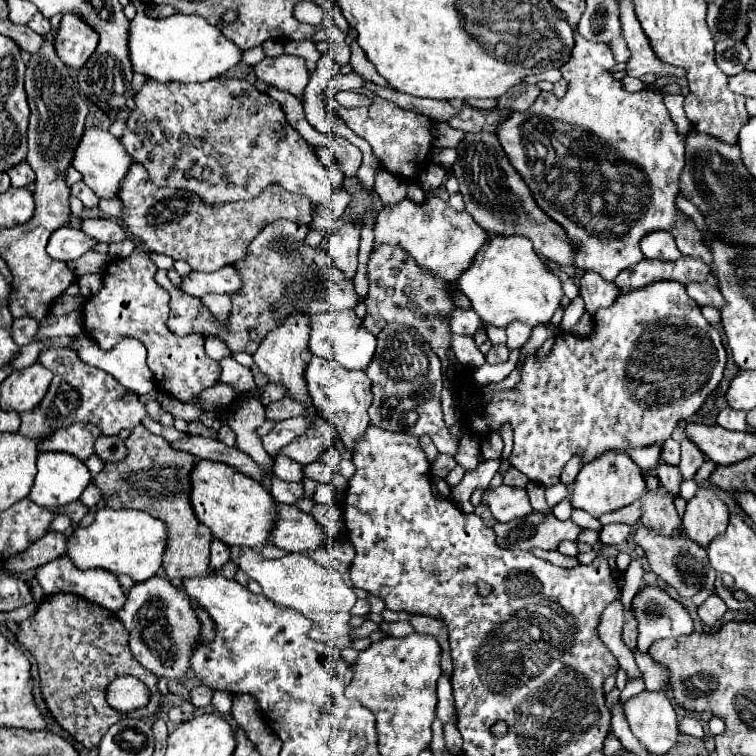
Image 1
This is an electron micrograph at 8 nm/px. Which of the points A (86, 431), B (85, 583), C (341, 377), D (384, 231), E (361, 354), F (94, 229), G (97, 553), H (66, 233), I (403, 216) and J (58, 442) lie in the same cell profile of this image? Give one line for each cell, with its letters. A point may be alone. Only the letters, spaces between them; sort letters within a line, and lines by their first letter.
A J
B
C
D I
E
F
G
H

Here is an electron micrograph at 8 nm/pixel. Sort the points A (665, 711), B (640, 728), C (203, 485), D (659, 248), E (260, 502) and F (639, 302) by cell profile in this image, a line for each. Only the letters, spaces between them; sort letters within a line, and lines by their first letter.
A B
C E
D
F

